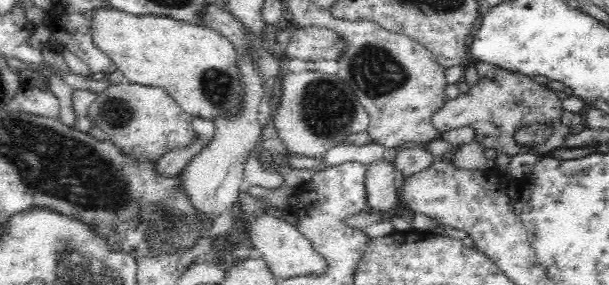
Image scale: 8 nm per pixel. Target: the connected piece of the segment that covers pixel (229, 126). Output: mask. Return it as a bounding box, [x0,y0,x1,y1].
[181,56,264,219]

